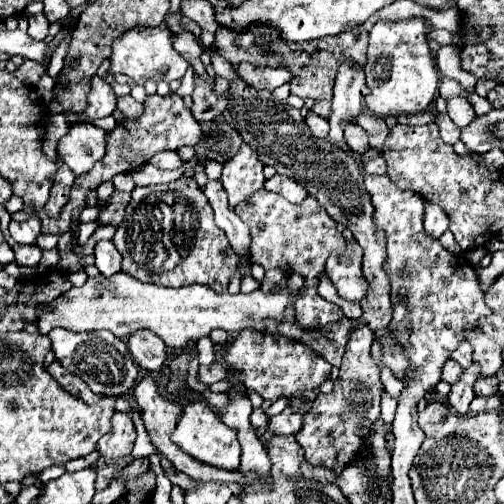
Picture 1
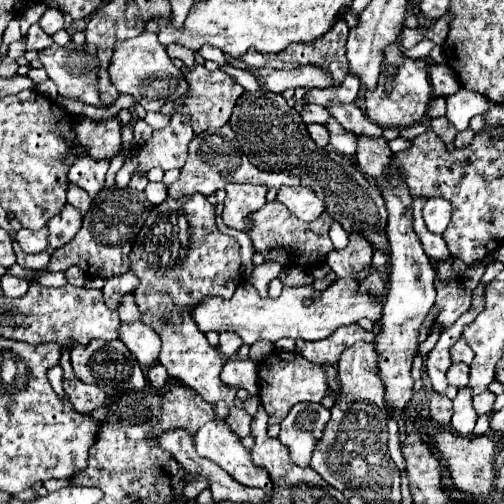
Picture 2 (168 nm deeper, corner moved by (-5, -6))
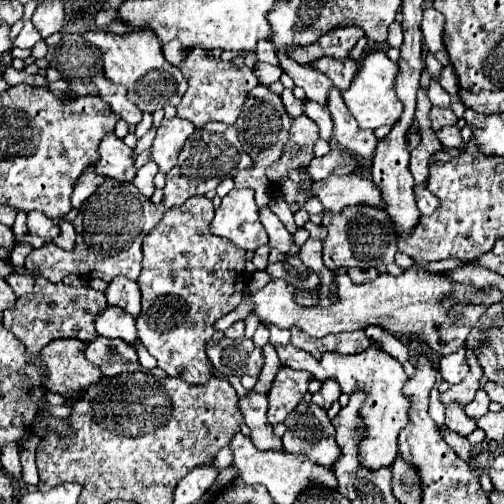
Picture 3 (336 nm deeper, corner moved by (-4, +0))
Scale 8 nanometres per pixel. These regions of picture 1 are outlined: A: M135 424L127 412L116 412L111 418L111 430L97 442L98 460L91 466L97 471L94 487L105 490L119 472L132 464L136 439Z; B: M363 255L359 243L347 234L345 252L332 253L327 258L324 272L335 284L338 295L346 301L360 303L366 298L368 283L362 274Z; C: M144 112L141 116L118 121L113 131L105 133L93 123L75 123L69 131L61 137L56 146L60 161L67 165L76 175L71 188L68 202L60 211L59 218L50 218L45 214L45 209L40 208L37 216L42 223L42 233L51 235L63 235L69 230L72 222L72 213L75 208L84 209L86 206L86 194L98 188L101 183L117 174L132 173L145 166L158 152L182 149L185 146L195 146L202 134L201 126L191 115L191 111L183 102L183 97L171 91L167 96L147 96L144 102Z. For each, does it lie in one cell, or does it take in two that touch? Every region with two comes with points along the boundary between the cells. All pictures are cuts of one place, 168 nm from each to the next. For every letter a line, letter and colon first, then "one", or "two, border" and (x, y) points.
A: one
B: one
C: two, border (106, 133), (106, 146), (102, 156), (89, 170), (76, 177)

